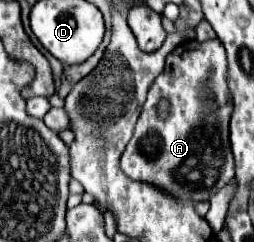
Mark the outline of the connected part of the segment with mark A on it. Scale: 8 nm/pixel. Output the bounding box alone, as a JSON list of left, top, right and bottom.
[121,38,235,204]

